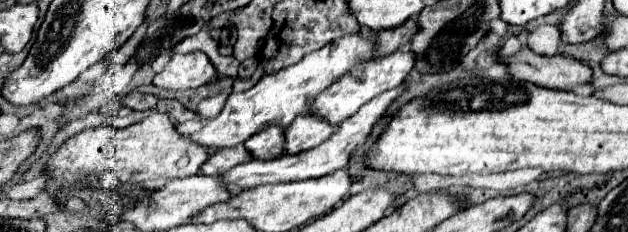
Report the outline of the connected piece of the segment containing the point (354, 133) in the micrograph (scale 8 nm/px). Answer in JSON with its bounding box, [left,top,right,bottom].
[224,83,406,193]

